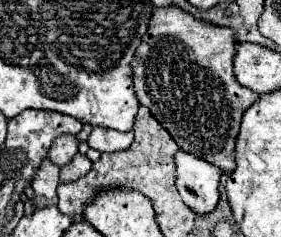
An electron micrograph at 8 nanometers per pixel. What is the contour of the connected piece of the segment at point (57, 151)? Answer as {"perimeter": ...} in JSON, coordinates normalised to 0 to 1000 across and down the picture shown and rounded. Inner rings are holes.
{"perimeter":[[[221,574],[192,591],[192,616],[178,624],[178,684],[199,692],[206,709],[235,700],[256,684],[256,667],[278,650],[278,582],[270,574]]]}

